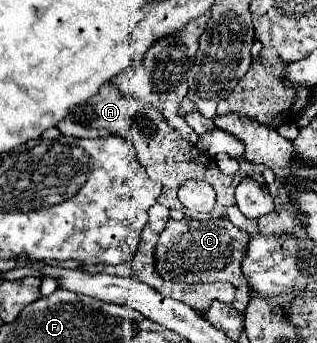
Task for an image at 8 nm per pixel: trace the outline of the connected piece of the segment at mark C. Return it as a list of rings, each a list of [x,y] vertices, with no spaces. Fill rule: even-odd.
[[[210,218],[210,220],[170,220],[160,234],[156,246],[156,270],[166,280],[180,282],[218,282],[226,280],[236,288],[234,308],[244,312],[246,302],[250,298],[248,282],[240,270],[240,262],[246,254],[250,236],[236,228],[228,218]]]

